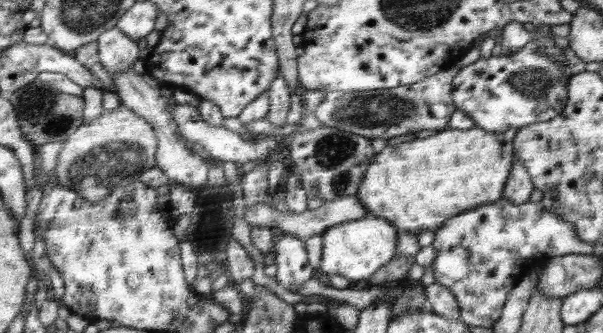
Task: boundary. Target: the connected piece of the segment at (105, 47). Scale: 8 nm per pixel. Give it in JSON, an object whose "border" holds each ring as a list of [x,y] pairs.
{"border":[[[118,26],[104,32],[98,42],[101,63],[112,77],[130,72],[141,59],[144,44],[136,42]]]}

